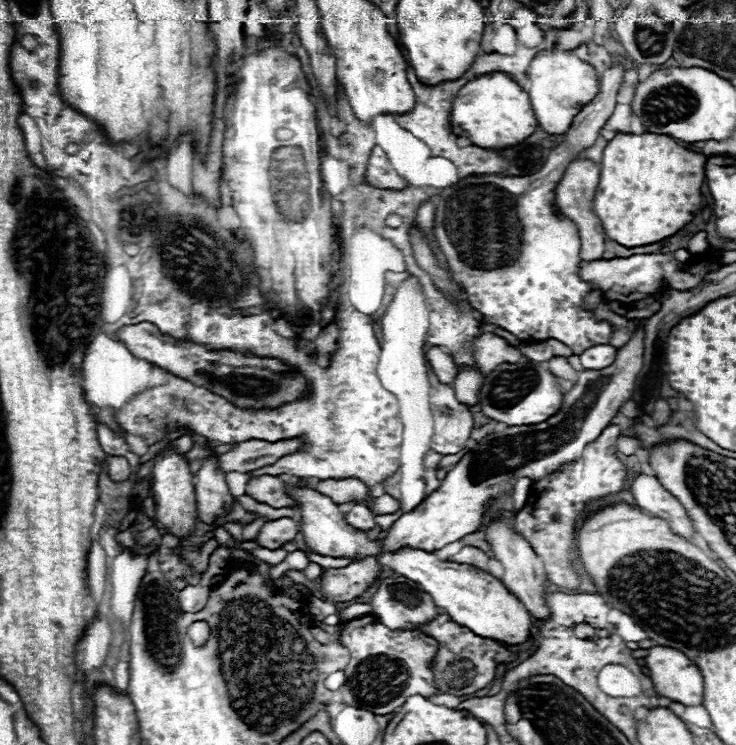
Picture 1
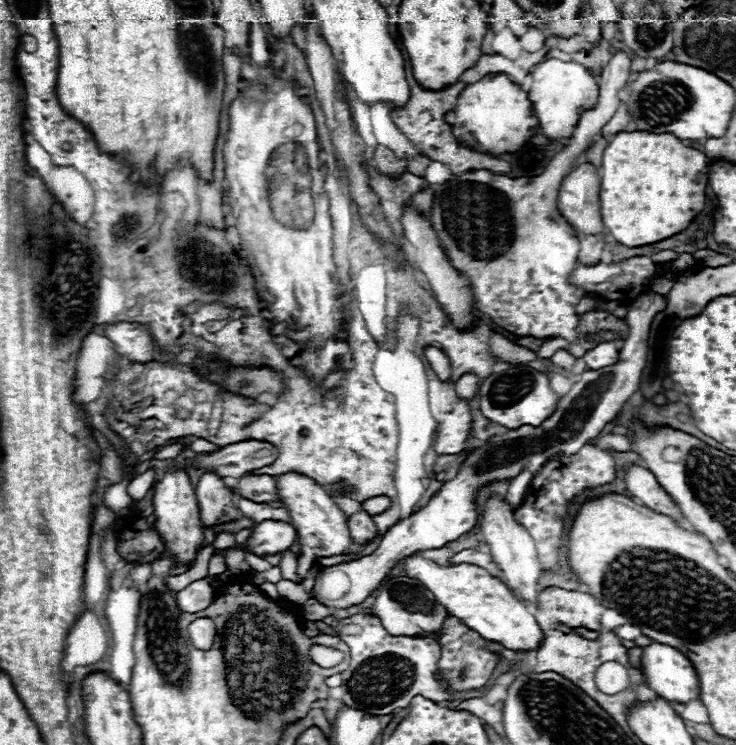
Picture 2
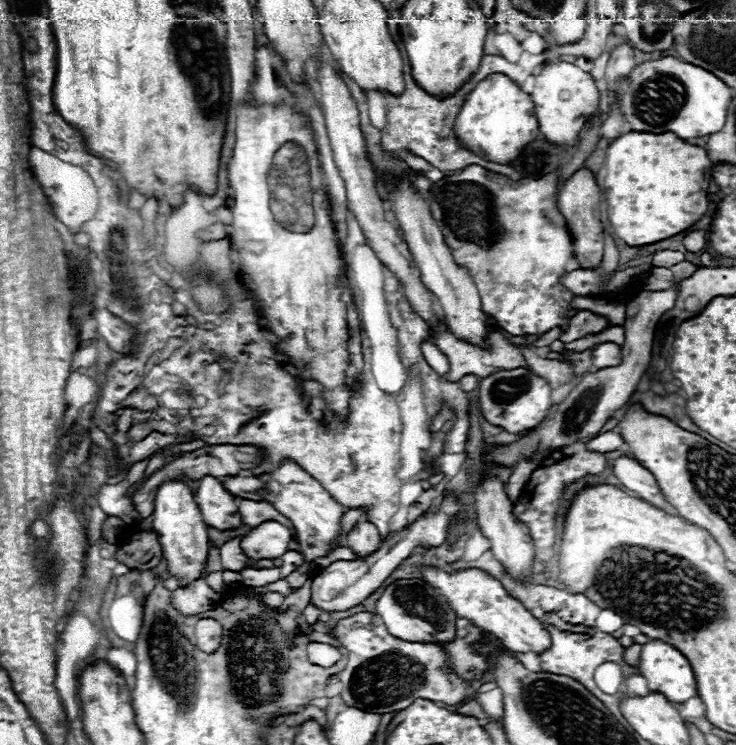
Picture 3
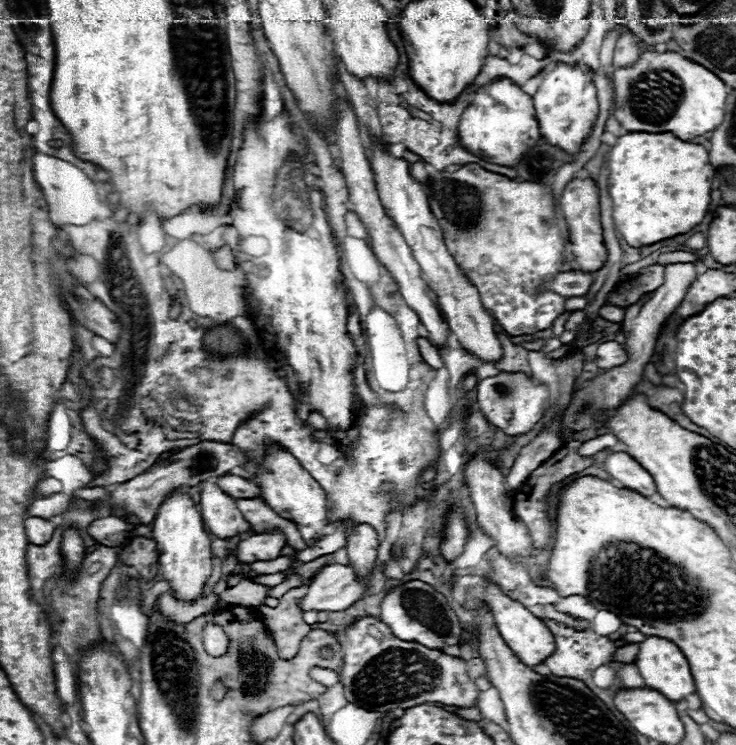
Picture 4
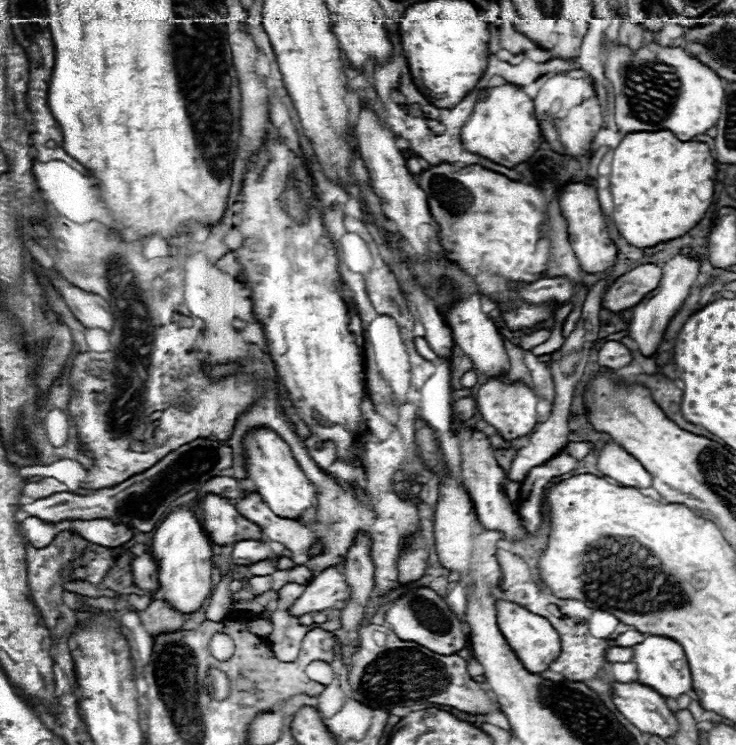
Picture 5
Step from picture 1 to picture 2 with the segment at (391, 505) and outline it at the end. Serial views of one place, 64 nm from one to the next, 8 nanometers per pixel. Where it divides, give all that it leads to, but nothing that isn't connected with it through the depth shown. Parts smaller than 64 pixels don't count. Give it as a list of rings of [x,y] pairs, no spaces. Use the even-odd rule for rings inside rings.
[[[376,496],[376,498],[370,498],[370,500],[366,500],[364,504],[362,504],[362,510],[366,510],[366,512],[370,512],[372,516],[374,514],[382,514],[386,508],[390,508],[390,498],[388,496]]]

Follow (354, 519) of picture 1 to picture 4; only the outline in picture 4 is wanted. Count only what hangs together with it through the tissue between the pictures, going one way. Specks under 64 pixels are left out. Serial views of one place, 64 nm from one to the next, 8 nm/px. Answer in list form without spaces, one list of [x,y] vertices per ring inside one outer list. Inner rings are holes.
[[[358,524],[348,536],[346,552],[350,558],[350,564],[356,568],[358,576],[364,578],[376,562],[378,556],[378,536],[372,526],[368,524]]]

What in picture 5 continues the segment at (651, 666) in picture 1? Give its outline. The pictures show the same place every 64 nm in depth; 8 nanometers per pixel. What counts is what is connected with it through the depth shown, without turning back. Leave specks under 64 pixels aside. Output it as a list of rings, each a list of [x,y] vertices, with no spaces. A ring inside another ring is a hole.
[[[646,636],[644,642],[634,646],[632,662],[638,668],[640,682],[644,686],[654,688],[656,692],[660,692],[666,698],[678,698],[692,690],[692,676],[690,676],[690,668],[688,668],[684,650],[674,640],[668,640],[664,636]]]

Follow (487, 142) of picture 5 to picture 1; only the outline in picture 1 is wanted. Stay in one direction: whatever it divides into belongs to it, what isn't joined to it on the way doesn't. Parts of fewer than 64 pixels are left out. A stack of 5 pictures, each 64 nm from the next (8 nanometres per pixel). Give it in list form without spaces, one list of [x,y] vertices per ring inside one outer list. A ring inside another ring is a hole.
[[[488,72],[480,74],[468,84],[464,84],[450,110],[452,129],[459,137],[468,138],[472,144],[480,148],[506,148],[526,140],[536,128],[538,122],[534,118],[528,92],[524,92],[508,74],[504,72]]]

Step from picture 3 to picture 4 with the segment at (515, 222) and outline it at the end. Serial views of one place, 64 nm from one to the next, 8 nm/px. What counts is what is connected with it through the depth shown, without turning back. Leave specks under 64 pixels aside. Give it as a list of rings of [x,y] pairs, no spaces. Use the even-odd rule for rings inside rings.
[[[466,164],[456,172],[440,172],[436,180],[430,178],[426,182],[426,192],[430,192],[426,194],[430,210],[442,228],[448,252],[478,288],[482,304],[490,316],[510,336],[536,334],[550,328],[564,312],[564,302],[568,298],[552,290],[544,290],[540,294],[536,294],[536,290],[560,272],[568,238],[562,218],[554,210],[554,198],[548,192],[548,186],[538,182],[514,182],[502,174],[488,172],[478,164]]]

